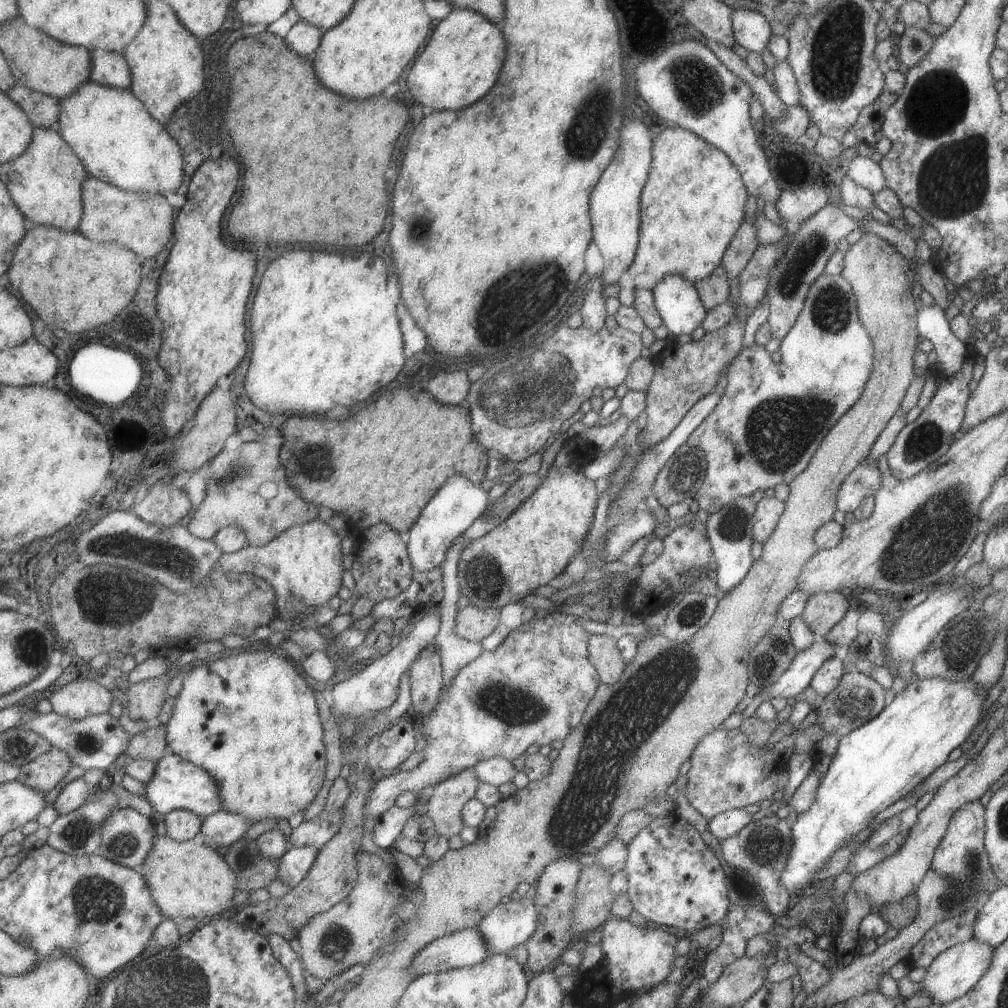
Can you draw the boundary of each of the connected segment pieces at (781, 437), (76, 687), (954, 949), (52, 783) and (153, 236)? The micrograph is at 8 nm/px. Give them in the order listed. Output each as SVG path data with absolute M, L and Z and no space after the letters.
M823 272L810 284L803 306L800 308L795 322L791 325L791 330L780 340L780 355L780 362L773 363L770 354L762 345L753 342L748 347L741 346L737 356L727 366L726 387L719 402L687 437L686 443L692 447L700 448L706 458L704 481L694 494L693 499L697 501L699 509L707 512L708 516L717 512L724 504L729 504L730 500L736 499L738 496L751 496L755 490L764 491L781 484L781 482L788 485L808 465L810 458L821 444L825 434L835 424L835 421L861 396L864 384L867 382L873 366L873 347L866 328L859 320L856 298L851 285L840 274L828 275Z
M91 679L67 683L47 698L56 713L73 720L109 713L115 699L111 689Z
M971 938L941 951L925 969L925 975L919 983L920 990L932 998L932 1003L940 1006L963 996L970 988L973 988L979 977L986 971L992 950L993 948L987 943Z
M52 747L49 752L22 766L19 781L42 790L45 794L53 790L73 768L74 760L63 749Z
M89 175L83 186L85 216L81 232L95 242L119 242L135 254L153 258L174 238L175 208L170 200L159 193L121 190L109 182Z

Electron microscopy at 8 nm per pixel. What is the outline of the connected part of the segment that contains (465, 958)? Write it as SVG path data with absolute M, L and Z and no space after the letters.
M463 929L428 942L415 954L410 970L415 977L477 964L489 954L477 929Z

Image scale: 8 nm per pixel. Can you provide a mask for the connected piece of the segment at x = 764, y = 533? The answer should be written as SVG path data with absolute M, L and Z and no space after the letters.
M764 496L756 502L752 518L752 540L763 542L774 531L785 502L772 496Z

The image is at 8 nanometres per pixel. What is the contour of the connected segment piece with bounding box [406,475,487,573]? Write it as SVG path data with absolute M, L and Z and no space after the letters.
M450 476L429 502L421 509L420 515L409 528L406 549L415 571L422 573L439 567L452 541L462 535L471 523L485 510L487 493L479 485L464 476Z

